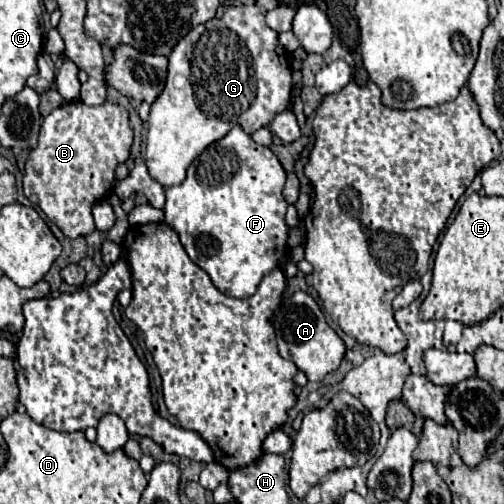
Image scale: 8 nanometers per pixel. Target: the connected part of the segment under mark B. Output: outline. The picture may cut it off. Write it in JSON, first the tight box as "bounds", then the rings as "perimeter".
{"bounds":[24,100,134,240],"perimeter":[[[74,100],[52,110],[40,128],[38,146],[28,154],[24,172],[24,194],[40,206],[66,238],[74,240],[96,230],[92,206],[102,202],[114,190],[116,166],[126,164],[134,132],[130,128],[128,110],[106,100],[100,106],[88,106]]]}

